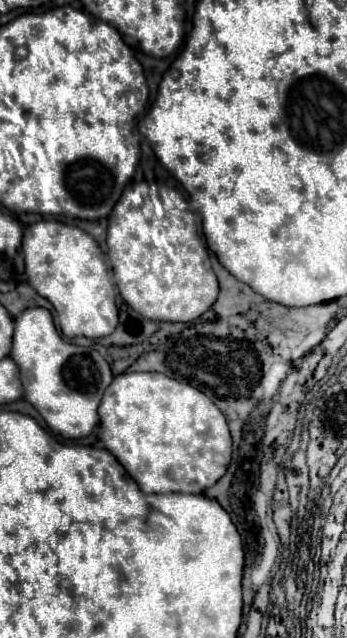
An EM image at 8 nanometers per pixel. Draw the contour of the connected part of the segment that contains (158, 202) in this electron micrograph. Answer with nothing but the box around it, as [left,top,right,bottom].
[107,181,219,322]

